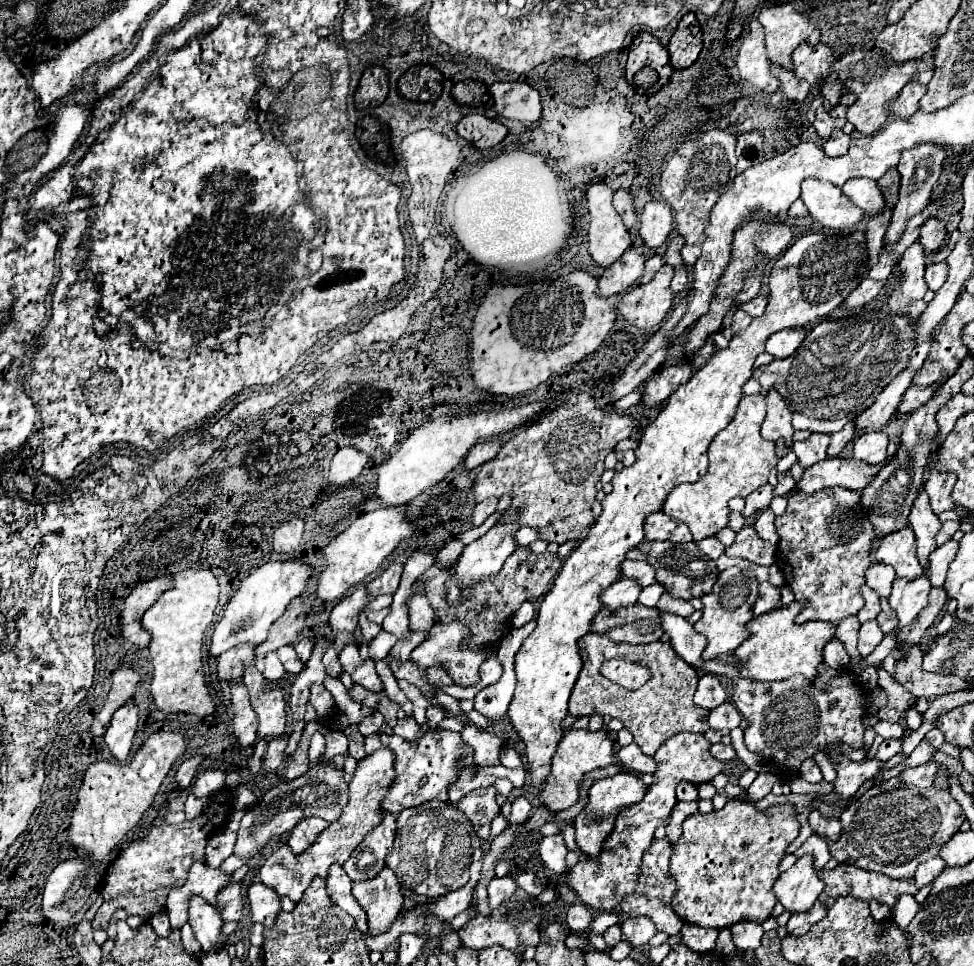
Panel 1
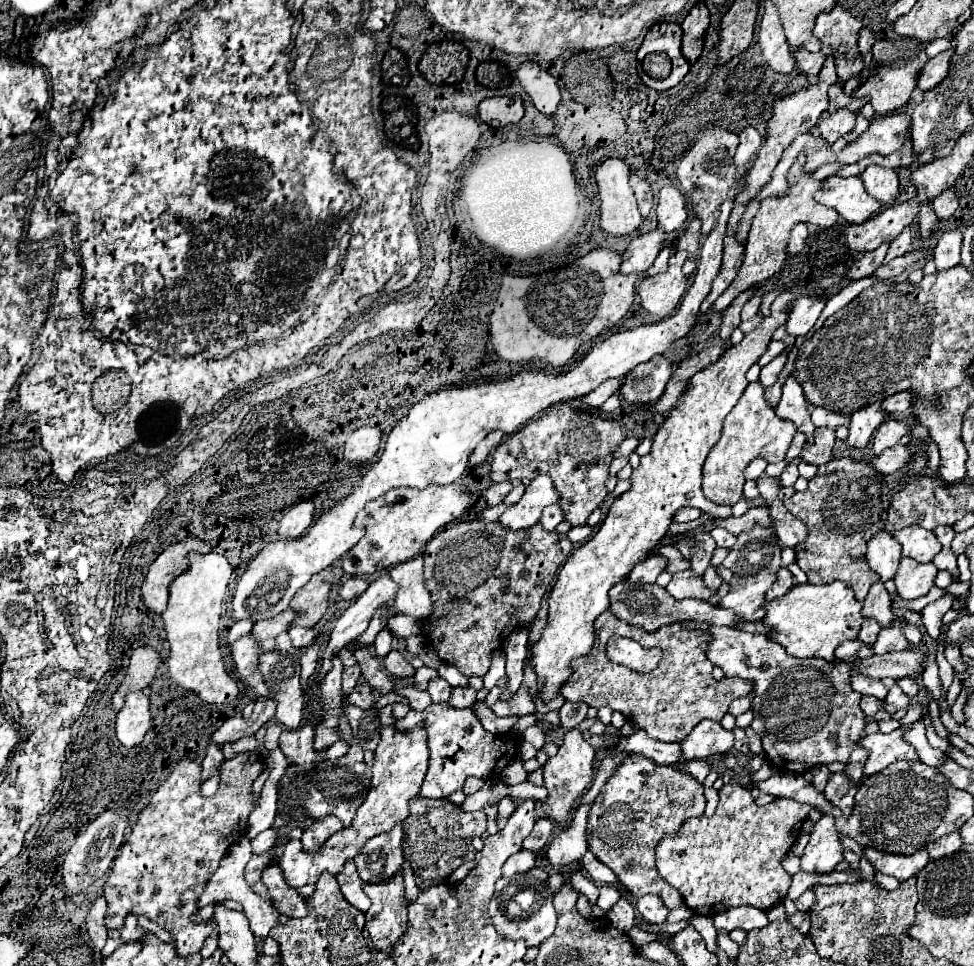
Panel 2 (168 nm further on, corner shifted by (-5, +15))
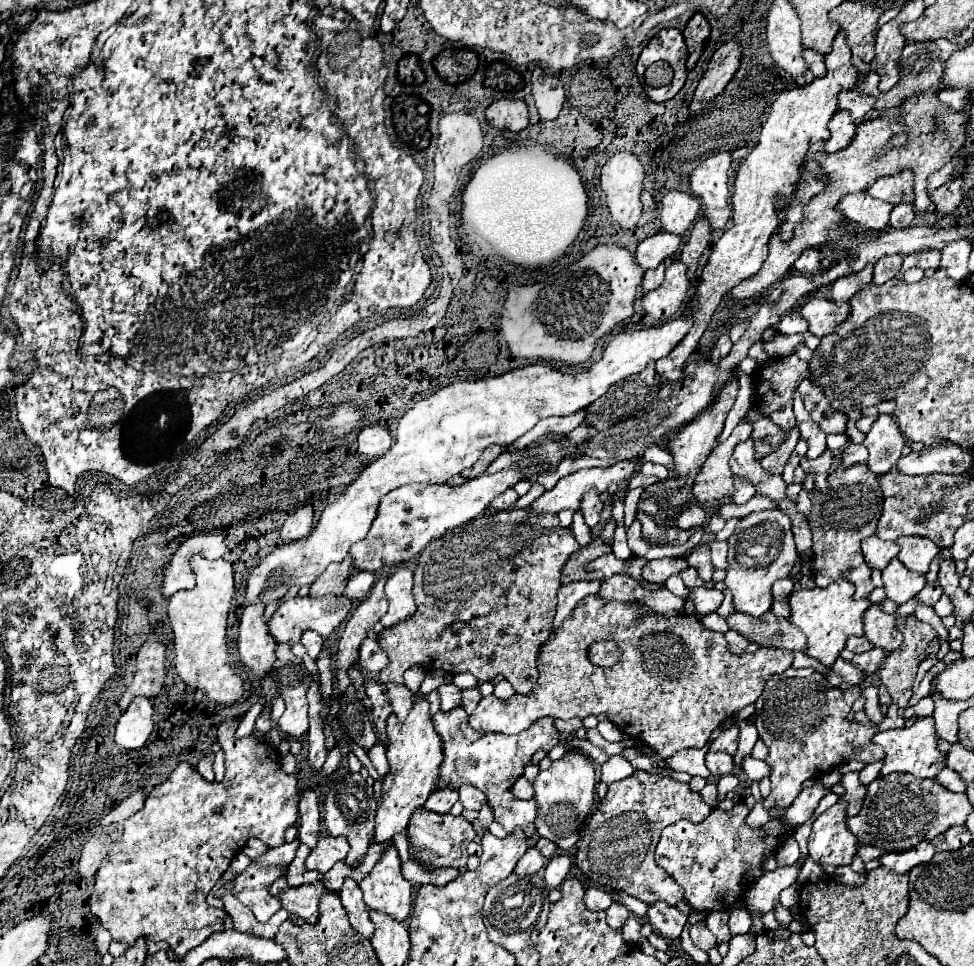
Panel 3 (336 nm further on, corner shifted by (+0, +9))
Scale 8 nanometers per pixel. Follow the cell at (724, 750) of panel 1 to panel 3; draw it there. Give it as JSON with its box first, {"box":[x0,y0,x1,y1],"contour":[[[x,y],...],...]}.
{"box":[741,755,769,781],"contour":[[[745,755],[743,757],[741,767],[743,767],[743,771],[747,773],[747,777],[751,781],[759,781],[763,777],[769,777],[769,765],[765,761],[759,761],[759,759],[751,757],[751,755]]]}

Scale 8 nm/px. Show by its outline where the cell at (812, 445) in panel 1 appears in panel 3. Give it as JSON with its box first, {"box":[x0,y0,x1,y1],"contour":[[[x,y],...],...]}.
{"box":[801,451,831,473],"contour":[[[825,451],[821,457],[817,457],[817,459],[807,459],[807,457],[803,457],[801,459],[801,467],[805,469],[805,473],[829,473],[829,469],[831,469],[831,451]]]}

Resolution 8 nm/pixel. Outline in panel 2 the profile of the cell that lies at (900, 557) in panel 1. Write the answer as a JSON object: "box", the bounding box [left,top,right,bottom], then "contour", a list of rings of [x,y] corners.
{"box":[894,525,942,563],"contour":[[[918,525],[894,531],[894,539],[902,545],[902,555],[912,557],[918,563],[930,563],[942,549],[936,535]]]}

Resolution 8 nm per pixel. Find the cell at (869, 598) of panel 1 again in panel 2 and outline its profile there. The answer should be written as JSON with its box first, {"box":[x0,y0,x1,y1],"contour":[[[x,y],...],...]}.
{"box":[862,581,894,627],"contour":[[[882,581],[874,583],[870,587],[868,597],[864,599],[864,607],[862,607],[862,615],[876,619],[882,627],[890,625],[890,621],[894,621],[894,613],[892,613],[892,599],[884,587]]]}

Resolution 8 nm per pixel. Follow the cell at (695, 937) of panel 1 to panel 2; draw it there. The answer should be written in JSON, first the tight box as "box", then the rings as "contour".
{"box":[714,907,770,931],"contour":[[[732,907],[714,917],[716,929],[726,929],[726,931],[732,931],[732,929],[752,931],[752,929],[762,929],[768,923],[770,921],[766,913],[758,907]]]}

